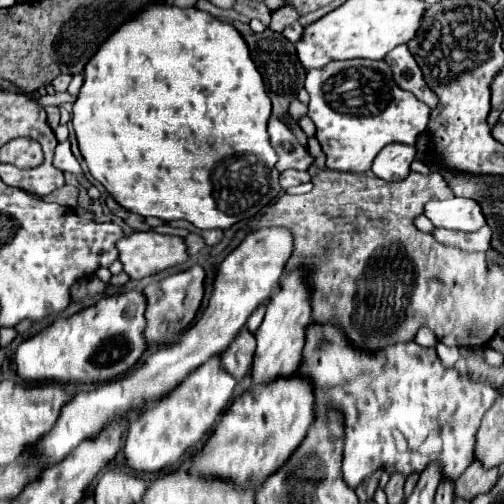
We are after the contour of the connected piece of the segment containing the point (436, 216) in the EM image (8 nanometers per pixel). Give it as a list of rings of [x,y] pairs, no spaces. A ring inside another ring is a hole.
[[[450,198],[450,200],[442,200],[442,202],[438,202],[438,200],[428,202],[424,208],[424,214],[438,228],[474,232],[474,230],[480,230],[482,226],[486,226],[482,208],[472,198]]]

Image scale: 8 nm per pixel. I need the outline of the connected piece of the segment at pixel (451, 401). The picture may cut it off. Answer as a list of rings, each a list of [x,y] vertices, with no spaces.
[[[312,322],[306,328],[306,344],[304,344],[304,352],[302,352],[302,362],[298,366],[298,372],[304,374],[306,378],[312,380],[312,390],[314,390],[314,416],[322,416],[324,412],[328,412],[328,408],[340,408],[342,412],[342,424],[344,424],[344,460],[342,460],[342,474],[344,474],[344,482],[350,488],[356,488],[366,476],[374,474],[378,468],[385,469],[390,474],[392,472],[402,472],[402,474],[410,474],[410,472],[422,472],[430,462],[440,460],[442,462],[442,474],[448,480],[456,480],[472,462],[474,462],[474,446],[476,446],[476,432],[480,426],[480,420],[484,416],[484,412],[494,404],[496,400],[496,390],[492,390],[490,386],[478,384],[470,378],[462,378],[458,374],[456,368],[446,368],[440,364],[440,358],[436,354],[434,348],[424,348],[416,342],[408,342],[408,344],[392,344],[392,348],[382,348],[380,352],[360,352],[360,348],[352,348],[352,344],[348,344],[348,336],[344,336],[344,332],[340,332],[340,328],[332,328],[332,324],[320,324],[320,322]]]

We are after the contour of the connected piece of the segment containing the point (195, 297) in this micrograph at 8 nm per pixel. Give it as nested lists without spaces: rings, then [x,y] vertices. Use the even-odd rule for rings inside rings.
[[[192,266],[186,272],[174,274],[166,280],[154,282],[150,286],[144,288],[144,296],[146,296],[146,328],[142,332],[146,344],[170,344],[178,338],[178,334],[188,328],[188,324],[194,320],[196,310],[202,302],[204,296],[204,268],[202,266]]]

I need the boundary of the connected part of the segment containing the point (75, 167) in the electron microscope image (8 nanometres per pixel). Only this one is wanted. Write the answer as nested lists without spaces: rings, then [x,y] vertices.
[[[66,140],[66,142],[60,142],[60,144],[56,146],[54,166],[56,166],[56,168],[60,168],[60,170],[64,170],[64,172],[74,172],[74,174],[82,172],[82,168],[80,168],[78,160],[76,160],[76,158],[74,158],[74,154],[70,152],[70,142],[68,142],[68,140]]]

